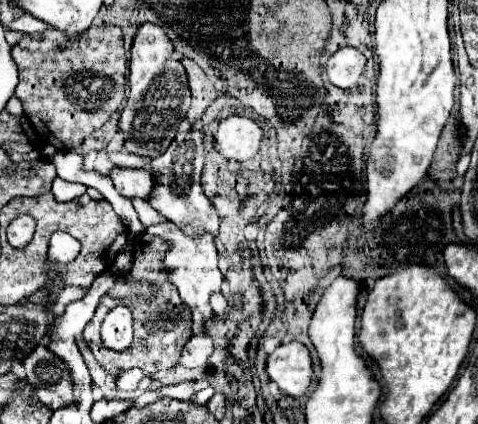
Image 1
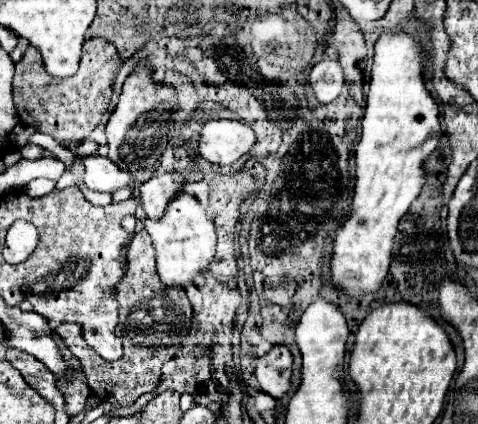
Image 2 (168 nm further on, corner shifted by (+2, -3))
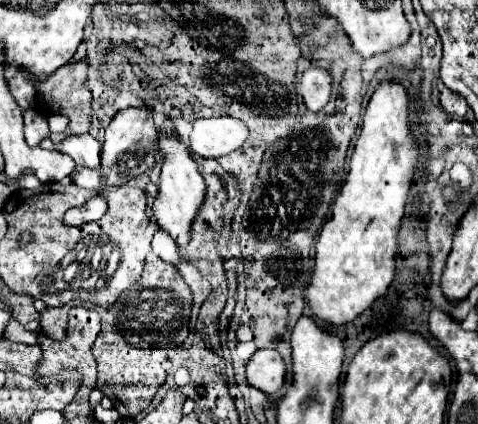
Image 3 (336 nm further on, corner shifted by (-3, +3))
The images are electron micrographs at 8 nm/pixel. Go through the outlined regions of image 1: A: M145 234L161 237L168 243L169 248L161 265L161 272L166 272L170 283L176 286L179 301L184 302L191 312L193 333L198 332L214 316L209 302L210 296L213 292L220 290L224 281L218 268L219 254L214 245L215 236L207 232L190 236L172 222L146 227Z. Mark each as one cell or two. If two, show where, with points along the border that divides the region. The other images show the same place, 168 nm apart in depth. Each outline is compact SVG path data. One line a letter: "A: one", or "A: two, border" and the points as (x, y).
A: one

